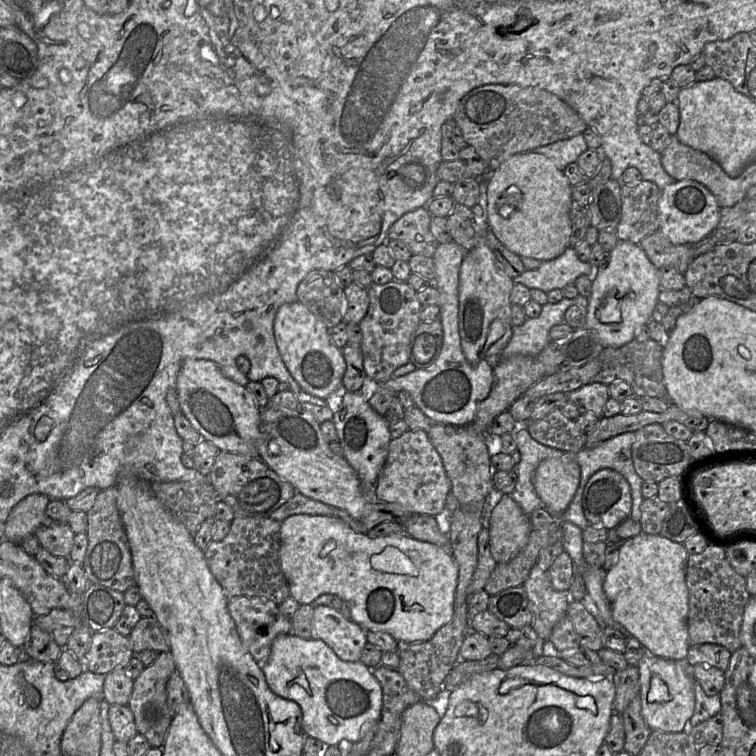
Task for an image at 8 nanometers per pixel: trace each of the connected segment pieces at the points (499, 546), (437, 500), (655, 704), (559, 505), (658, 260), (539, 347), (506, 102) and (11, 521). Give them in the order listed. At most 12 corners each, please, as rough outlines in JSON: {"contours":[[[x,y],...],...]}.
{"contours":[[[502,495],[488,513],[497,564],[527,544],[529,516]],[[422,430],[392,439],[374,494],[436,516],[451,482]],[[686,658],[639,660],[641,714],[682,732],[695,705]],[[548,458],[533,485],[543,506],[560,516],[580,483],[573,458]],[[659,231],[638,245],[658,269],[684,275],[691,245],[675,245]],[[578,294],[546,303],[538,317],[512,327],[500,360],[537,356],[550,342],[550,329],[564,322],[573,305],[587,308]],[[485,84],[453,120],[494,171],[587,128],[555,94]],[[30,494],[11,510],[2,540],[19,544],[43,526],[50,499]]]}

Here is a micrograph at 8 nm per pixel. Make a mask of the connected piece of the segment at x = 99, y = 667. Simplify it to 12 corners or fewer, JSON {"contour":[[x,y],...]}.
{"contour":[[114,628],[92,633],[86,670],[108,674],[135,656]]}

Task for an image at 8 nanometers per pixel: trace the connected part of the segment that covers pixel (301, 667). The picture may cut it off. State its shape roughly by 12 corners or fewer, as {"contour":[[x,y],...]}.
{"contour":[[321,639],[273,640],[261,669],[300,706],[304,734],[352,746],[382,688]]}

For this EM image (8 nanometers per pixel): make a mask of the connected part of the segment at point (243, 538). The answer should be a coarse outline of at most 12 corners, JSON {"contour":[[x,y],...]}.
{"contour":[[235,516],[204,556],[228,600],[290,596],[281,522]]}

